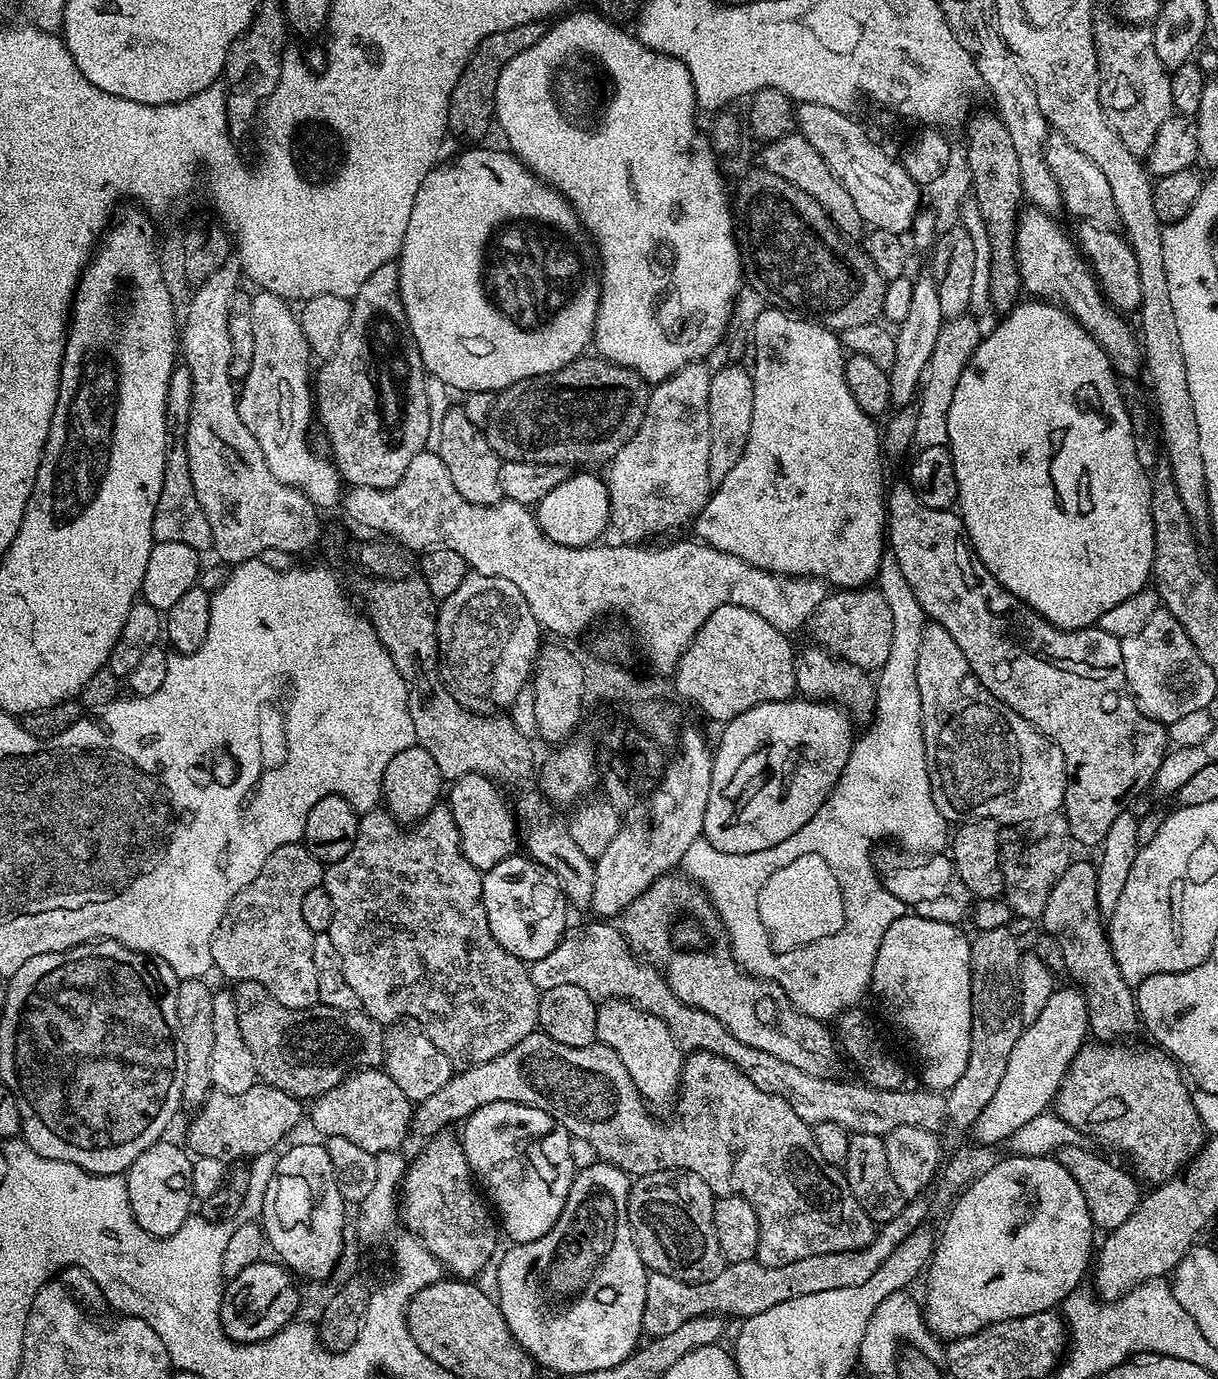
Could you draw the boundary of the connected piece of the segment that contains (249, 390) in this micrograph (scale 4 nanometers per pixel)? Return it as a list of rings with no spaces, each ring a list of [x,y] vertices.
[[[263,290],[251,297],[248,313],[254,326],[254,362],[250,362],[250,374],[242,382],[238,392],[236,405],[242,422],[246,422],[246,430],[258,438],[258,446],[262,446],[262,454],[268,459],[272,467],[274,478],[286,486],[294,486],[317,509],[332,508],[341,503],[342,481],[340,471],[337,470],[331,459],[315,456],[312,448],[308,445],[308,427],[314,424],[314,396],[310,391],[310,368],[308,372],[308,360],[310,353],[306,334],[302,334],[302,326],[294,311],[293,305],[284,300],[278,294],[270,294]]]

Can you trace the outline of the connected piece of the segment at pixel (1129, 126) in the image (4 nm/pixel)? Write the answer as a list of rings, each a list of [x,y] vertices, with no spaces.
[[[1127,22],[1115,23],[1097,23],[1094,28],[1096,57],[1102,77],[1100,104],[1126,150],[1144,158],[1150,146],[1154,146],[1154,134],[1158,134],[1158,126],[1174,115],[1170,72],[1154,50],[1151,27],[1133,26]]]

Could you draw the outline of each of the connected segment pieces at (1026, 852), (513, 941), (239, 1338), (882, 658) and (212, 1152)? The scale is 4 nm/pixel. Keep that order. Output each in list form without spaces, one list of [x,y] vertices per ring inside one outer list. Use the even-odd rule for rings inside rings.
[[[1004,826],[1000,829],[1000,861],[1004,879],[1003,900],[1012,907],[1013,917],[1039,921],[1046,910],[1046,898],[1054,890],[1054,882],[1066,871],[1070,855],[1056,840],[1044,840],[1040,845],[1024,840],[1019,827]]]
[[[524,854],[507,856],[498,862],[498,866],[483,873],[483,878],[486,918],[490,922],[490,934],[498,946],[525,962],[541,960],[550,954],[550,950],[558,946],[569,923],[570,901],[564,895],[560,879]]]
[[[279,1262],[271,1263],[246,1266],[242,1274],[227,1281],[224,1296],[220,1300],[220,1321],[226,1335],[238,1344],[258,1344],[269,1340],[293,1323],[297,1315],[295,1312],[300,1308],[300,1292],[296,1289],[297,1281],[293,1273]]]
[[[879,587],[846,588],[829,591],[828,597],[814,610],[810,621],[812,636],[819,647],[865,670],[878,670],[890,658],[890,638],[894,630],[894,614],[882,598]]]
[[[257,1082],[250,1090],[246,1090],[246,1094],[213,1091],[208,1099],[195,1109],[193,1116],[196,1117],[188,1124],[187,1151],[193,1157],[218,1158],[225,1162],[244,1162],[249,1158],[255,1158],[264,1152],[273,1151],[277,1147],[275,1144],[283,1142],[287,1132],[295,1130],[296,1123],[300,1120],[300,1108],[301,1101],[296,1097],[263,1082]]]

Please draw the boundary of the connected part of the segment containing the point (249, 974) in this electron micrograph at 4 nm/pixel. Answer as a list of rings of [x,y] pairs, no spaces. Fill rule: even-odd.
[[[303,843],[287,844],[276,848],[270,858],[262,866],[258,878],[250,882],[230,902],[222,922],[218,922],[218,930],[214,930],[212,939],[212,962],[215,971],[221,972],[231,982],[249,980],[258,982],[282,1006],[291,1008],[315,1008],[320,1004],[318,996],[318,975],[314,966],[314,934],[310,926],[302,919],[302,898],[311,888],[321,887],[324,868],[320,861],[310,854]]]

